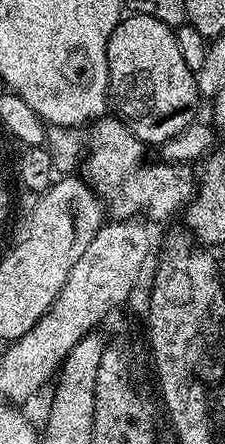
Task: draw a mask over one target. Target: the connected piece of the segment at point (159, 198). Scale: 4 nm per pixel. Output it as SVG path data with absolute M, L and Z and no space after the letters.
M98 117L93 120L88 131L88 150L84 160L84 178L102 200L105 210L109 214L111 211L115 220L145 217L151 224L162 223L177 211L179 214L186 204L194 200L195 168L161 161L142 163L144 145L121 118L110 118Z

